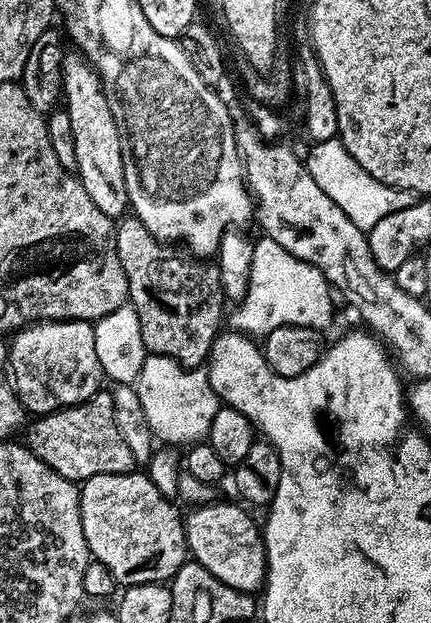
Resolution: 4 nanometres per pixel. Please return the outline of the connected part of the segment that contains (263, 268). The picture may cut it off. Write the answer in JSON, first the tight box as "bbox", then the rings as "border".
{"bbox":[229,238,333,338],"border":[[[266,238],[254,241],[253,270],[249,270],[249,290],[243,300],[238,301],[235,313],[230,313],[229,324],[236,332],[242,332],[252,338],[266,338],[273,330],[281,326],[305,326],[326,330],[331,324],[331,296],[333,289],[321,270],[314,268],[309,262],[301,262],[285,246],[277,246],[277,242]]]}

